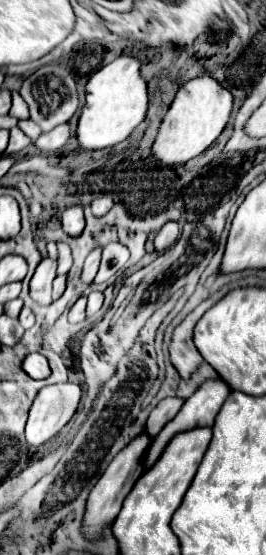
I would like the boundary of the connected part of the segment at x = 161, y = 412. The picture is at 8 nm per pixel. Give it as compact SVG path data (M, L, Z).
M173 396L173 398L163 398L163 400L153 408L153 412L151 412L149 420L147 420L145 430L147 430L151 436L157 436L157 434L163 430L163 426L165 426L169 420L175 418L175 414L181 410L183 402L185 402L185 400L183 400L183 398L177 398L177 396Z

